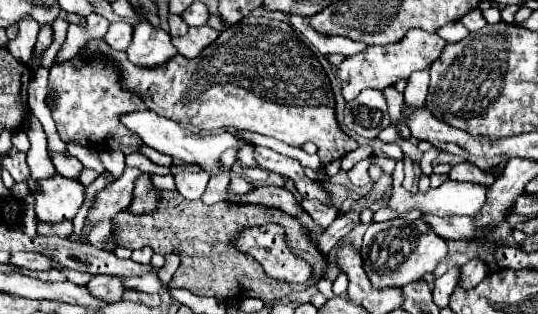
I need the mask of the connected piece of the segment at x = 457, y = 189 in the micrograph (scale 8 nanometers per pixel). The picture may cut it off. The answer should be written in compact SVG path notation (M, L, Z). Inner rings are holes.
M447 180L439 188L429 188L427 192L409 192L403 186L395 186L391 196L383 200L383 206L397 212L397 214L407 214L411 210L419 210L421 214L429 216L439 216L439 218L451 218L451 216L477 216L481 214L485 202L487 202L487 186L483 184L473 184L473 182L457 182L457 180Z

